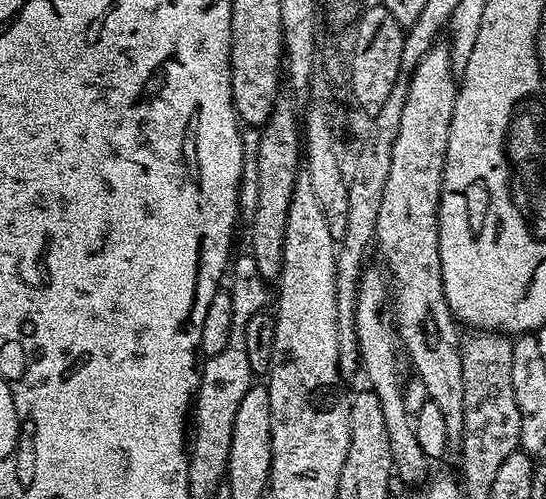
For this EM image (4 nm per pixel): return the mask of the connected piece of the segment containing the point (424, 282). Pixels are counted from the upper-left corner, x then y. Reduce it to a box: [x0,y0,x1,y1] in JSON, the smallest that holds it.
[376,45,464,449]

